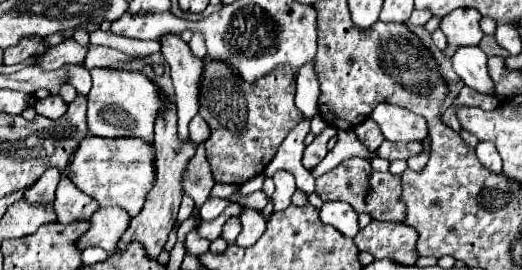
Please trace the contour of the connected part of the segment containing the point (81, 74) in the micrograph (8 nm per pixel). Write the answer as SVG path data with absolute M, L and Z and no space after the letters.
M64 65L64 69L68 69L70 83L74 86L78 95L87 96L92 86L89 70L77 65Z

